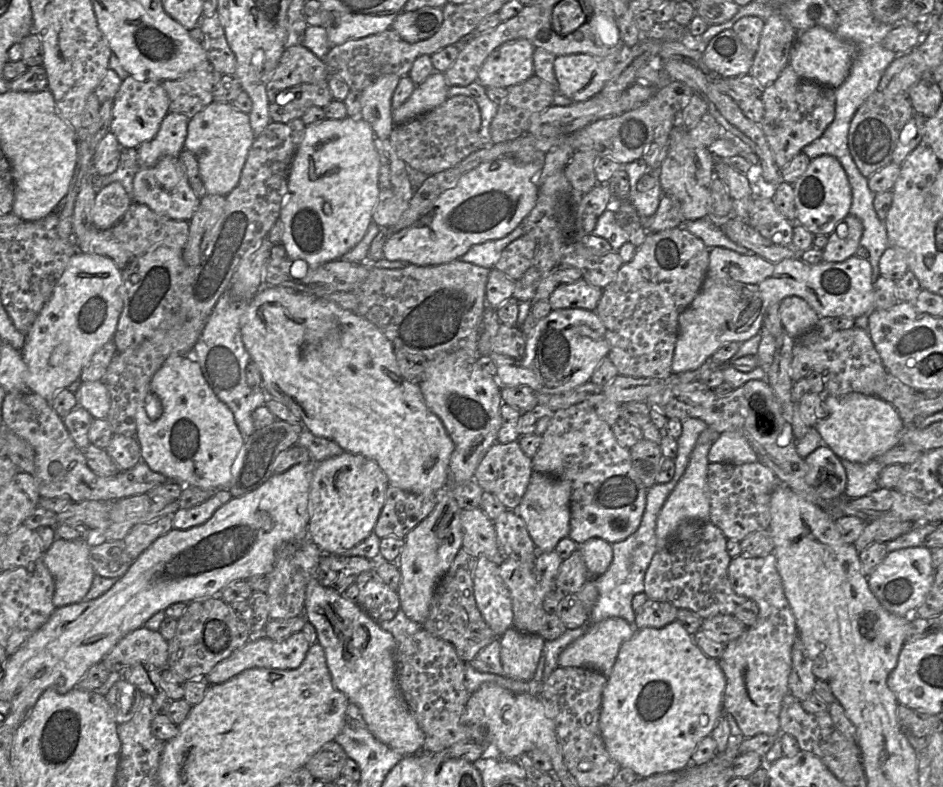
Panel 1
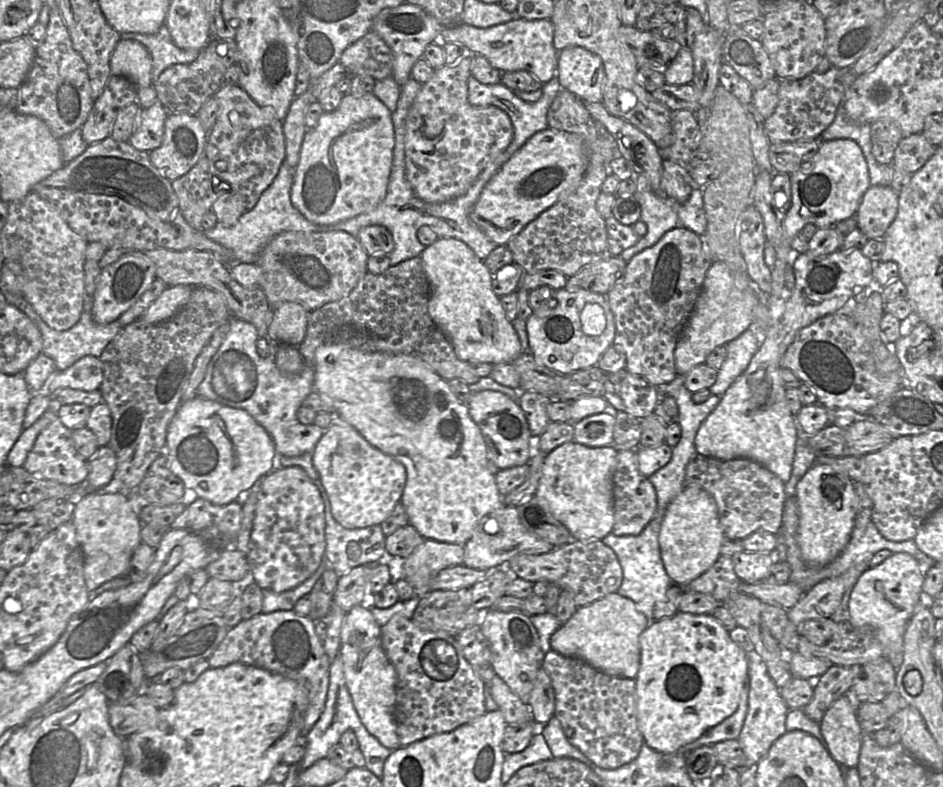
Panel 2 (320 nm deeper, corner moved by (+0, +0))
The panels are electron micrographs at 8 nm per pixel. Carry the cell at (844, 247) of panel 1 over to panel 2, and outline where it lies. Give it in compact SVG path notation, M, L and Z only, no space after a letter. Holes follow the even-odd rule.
M871 185L856 212L858 229L868 239L883 239L894 221L899 205L899 193L891 186Z

